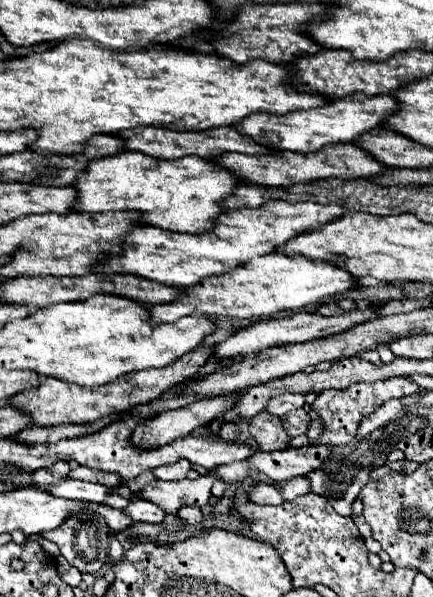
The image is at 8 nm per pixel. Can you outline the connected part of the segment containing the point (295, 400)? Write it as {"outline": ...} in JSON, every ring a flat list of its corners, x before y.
{"outline":[[282,394,282,396,274,396,274,400,270,400,268,412,274,416,286,416,288,412,302,408,304,404,306,404,306,400,302,394]]}

